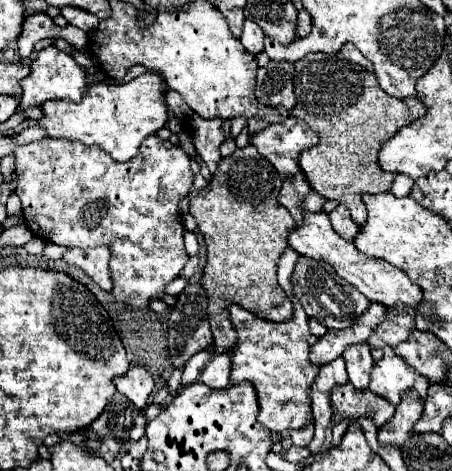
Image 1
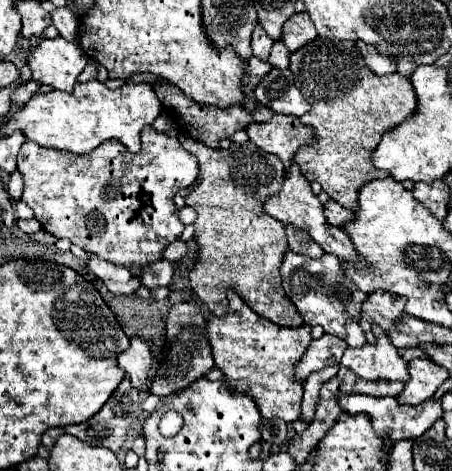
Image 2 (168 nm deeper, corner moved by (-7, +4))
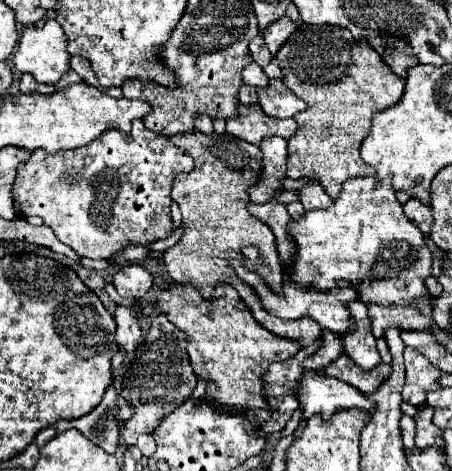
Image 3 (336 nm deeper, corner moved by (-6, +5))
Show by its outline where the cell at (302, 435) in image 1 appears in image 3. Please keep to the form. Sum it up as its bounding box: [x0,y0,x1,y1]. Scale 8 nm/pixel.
[304,331,344,371]

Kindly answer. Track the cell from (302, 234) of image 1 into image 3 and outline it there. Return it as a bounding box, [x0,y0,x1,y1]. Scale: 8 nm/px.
[248,137,286,203]

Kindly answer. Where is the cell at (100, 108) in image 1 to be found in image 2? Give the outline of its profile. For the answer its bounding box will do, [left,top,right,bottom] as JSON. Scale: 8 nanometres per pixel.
[1,80,161,154]

